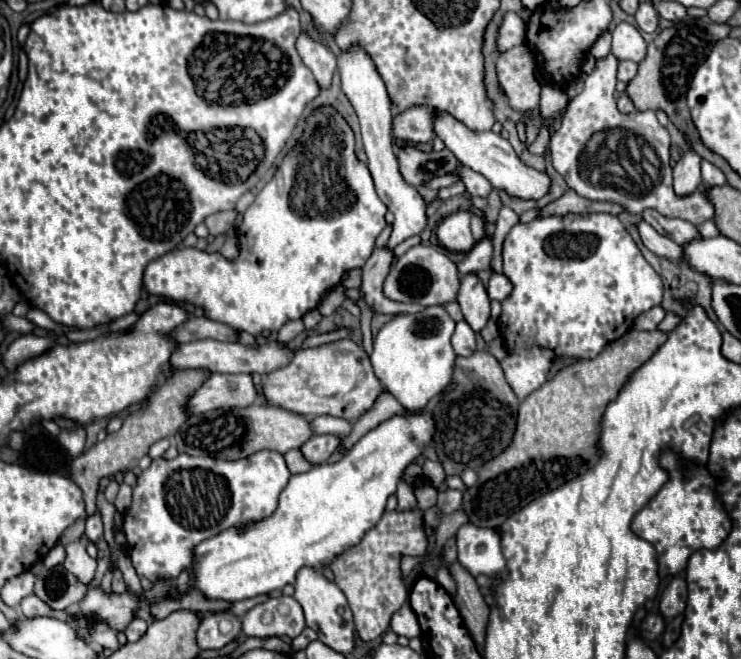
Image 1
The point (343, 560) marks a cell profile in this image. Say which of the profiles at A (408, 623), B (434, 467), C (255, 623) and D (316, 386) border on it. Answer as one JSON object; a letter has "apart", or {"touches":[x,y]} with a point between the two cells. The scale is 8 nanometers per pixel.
{"A":{"touches":[395,612]},"B":{"touches":[429,482]},"C":"apart","D":"apart"}

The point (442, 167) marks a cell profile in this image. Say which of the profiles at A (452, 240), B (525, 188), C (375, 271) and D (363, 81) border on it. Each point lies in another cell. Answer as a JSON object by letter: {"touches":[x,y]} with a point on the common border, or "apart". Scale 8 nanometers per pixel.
{"A":"apart","B":{"touches":[453,154]},"C":"apart","D":{"touches":[402,175]}}

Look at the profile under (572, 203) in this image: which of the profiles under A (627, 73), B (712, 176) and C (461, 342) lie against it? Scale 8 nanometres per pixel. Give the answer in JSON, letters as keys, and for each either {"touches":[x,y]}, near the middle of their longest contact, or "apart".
{"A":"apart","B":"apart","C":"apart"}

